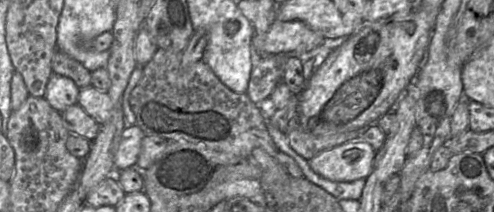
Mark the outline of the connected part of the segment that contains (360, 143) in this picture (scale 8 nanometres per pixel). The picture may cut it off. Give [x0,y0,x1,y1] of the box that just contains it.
[308,139,376,182]

